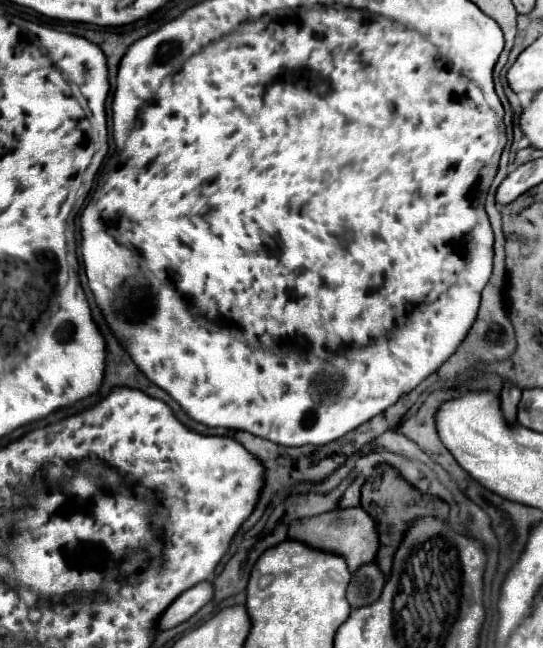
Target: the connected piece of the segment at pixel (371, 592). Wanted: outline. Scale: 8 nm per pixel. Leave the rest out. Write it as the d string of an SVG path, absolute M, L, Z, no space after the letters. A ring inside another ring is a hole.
M376 563L360 567L352 575L352 581L348 585L348 603L350 603L350 607L356 609L356 607L364 607L364 605L374 603L380 597L382 589L384 589L384 583L386 583L386 579L380 573Z

